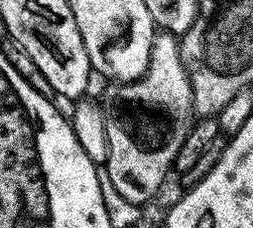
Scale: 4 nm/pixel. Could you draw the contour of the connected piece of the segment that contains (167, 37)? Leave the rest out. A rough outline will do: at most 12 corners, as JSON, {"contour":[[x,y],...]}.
{"contour":[[156,35],[142,78],[101,107],[106,168],[147,206],[195,116],[179,40]]}

